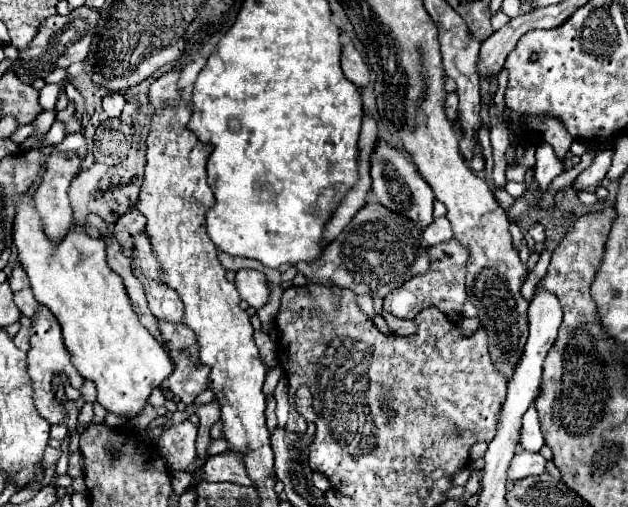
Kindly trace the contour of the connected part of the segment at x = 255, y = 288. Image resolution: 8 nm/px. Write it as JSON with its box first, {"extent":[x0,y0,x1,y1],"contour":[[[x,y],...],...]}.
{"extent":[235,269,269,309],"contour":[[[253,269],[237,271],[235,287],[239,291],[239,297],[255,309],[263,307],[269,301],[269,283],[261,271],[253,271]]]}

